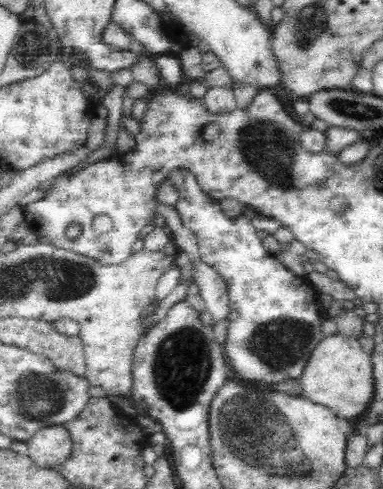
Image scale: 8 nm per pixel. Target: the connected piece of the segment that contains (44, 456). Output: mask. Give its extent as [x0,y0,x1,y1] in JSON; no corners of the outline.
[26,424,73,468]

